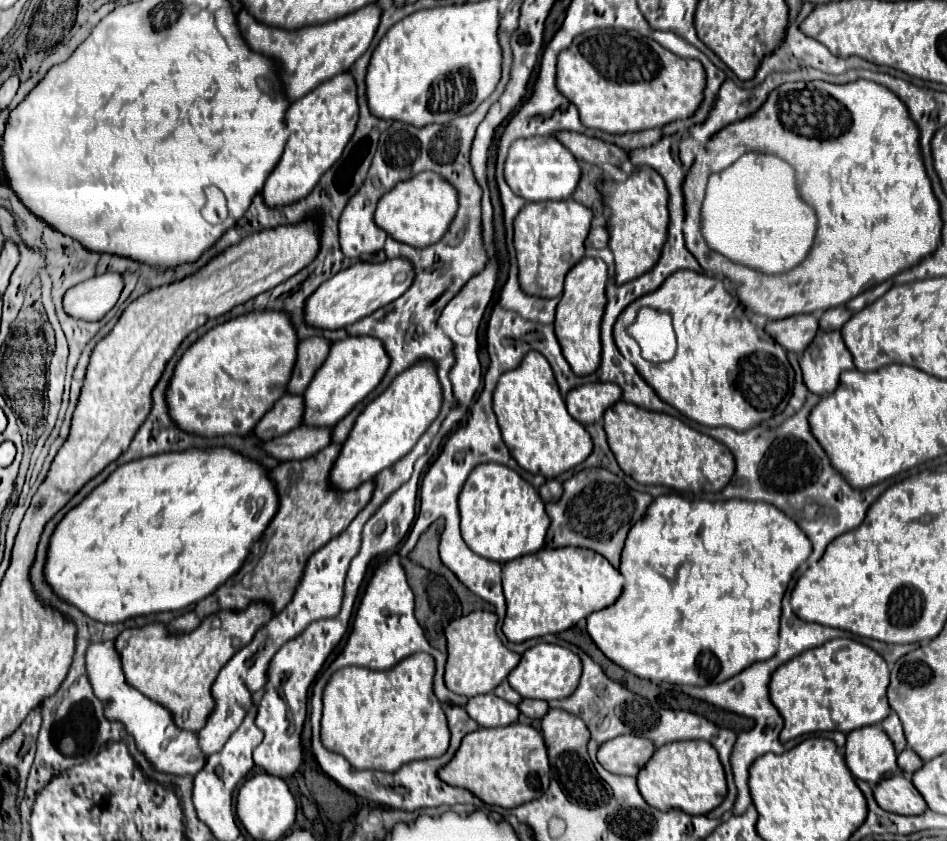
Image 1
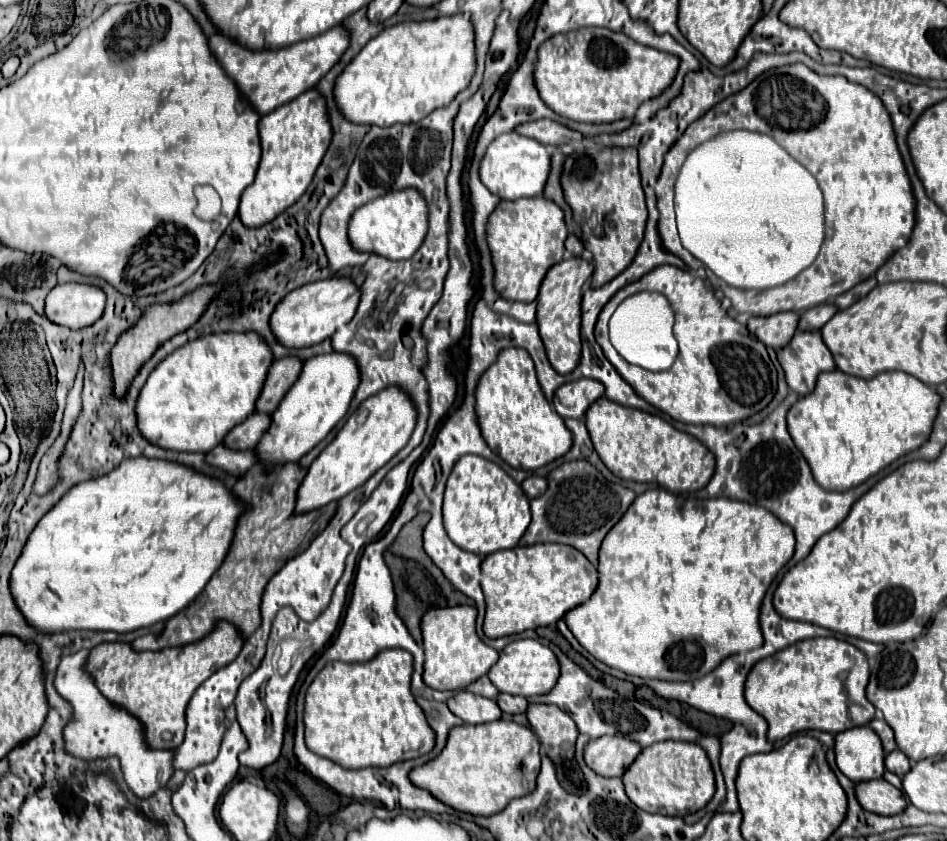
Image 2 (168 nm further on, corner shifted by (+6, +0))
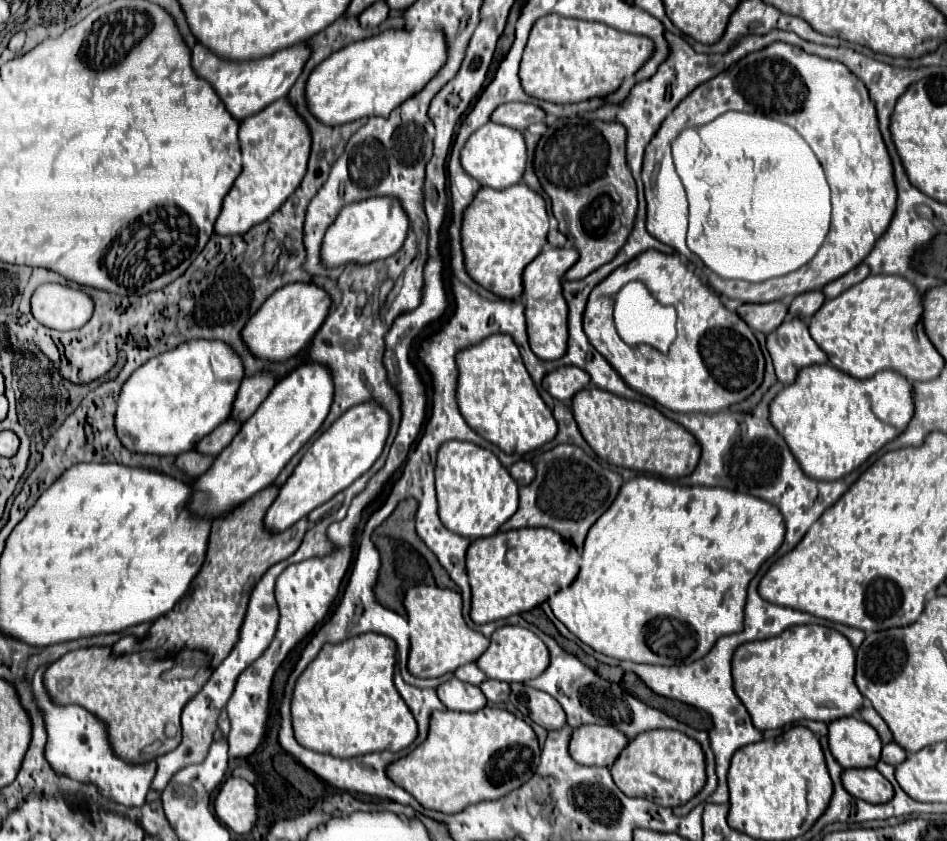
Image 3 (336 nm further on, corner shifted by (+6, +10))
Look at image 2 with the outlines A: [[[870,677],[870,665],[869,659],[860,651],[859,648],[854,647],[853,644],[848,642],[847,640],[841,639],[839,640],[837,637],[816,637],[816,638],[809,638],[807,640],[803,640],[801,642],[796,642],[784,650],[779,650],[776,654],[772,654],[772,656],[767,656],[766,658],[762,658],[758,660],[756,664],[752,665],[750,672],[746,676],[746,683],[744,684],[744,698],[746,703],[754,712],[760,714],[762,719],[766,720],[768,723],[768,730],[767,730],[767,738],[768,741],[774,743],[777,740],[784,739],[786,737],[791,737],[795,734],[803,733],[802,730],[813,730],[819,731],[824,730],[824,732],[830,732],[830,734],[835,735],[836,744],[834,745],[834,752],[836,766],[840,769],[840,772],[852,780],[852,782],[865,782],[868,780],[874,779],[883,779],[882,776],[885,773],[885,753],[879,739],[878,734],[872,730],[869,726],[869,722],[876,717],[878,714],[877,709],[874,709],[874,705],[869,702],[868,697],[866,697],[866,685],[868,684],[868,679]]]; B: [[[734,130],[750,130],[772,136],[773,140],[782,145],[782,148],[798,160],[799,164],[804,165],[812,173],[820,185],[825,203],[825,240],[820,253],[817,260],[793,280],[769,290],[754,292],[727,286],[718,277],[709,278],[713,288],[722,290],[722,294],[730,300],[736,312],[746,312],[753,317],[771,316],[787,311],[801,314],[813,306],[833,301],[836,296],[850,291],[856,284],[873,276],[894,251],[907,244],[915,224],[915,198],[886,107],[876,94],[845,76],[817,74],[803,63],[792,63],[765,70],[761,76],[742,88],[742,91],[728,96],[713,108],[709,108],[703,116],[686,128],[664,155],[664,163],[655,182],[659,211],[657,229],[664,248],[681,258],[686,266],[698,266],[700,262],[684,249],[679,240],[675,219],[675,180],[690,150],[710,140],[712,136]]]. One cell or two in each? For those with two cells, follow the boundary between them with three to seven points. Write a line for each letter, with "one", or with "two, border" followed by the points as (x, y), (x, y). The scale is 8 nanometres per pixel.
A: two, border (868, 725), (857, 725), (834, 734)
B: one

